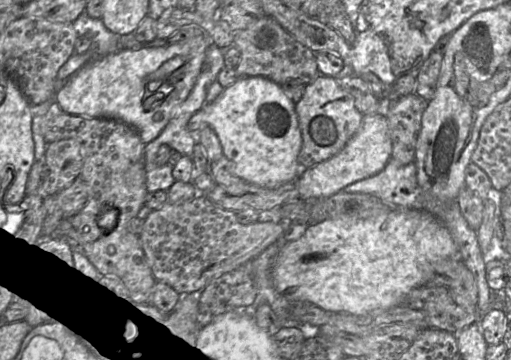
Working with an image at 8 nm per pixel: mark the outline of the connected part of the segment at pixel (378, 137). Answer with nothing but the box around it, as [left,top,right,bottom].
[298,113,392,201]

